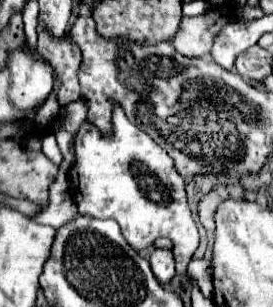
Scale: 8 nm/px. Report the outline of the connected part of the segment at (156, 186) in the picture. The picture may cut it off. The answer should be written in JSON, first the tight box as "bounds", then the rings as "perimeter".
{"bounds":[70,106,198,276],"perimeter":[[[120,106],[114,108],[112,116],[112,126],[114,132],[104,138],[98,134],[98,130],[84,122],[74,138],[76,146],[76,164],[70,168],[70,190],[74,196],[74,202],[78,204],[80,214],[90,214],[94,218],[114,218],[118,220],[124,238],[128,240],[130,246],[136,250],[142,250],[146,246],[152,246],[156,238],[170,238],[174,242],[174,258],[176,258],[176,272],[180,276],[188,276],[186,266],[192,260],[192,254],[198,248],[198,228],[194,224],[192,212],[186,202],[186,190],[184,190],[184,180],[174,168],[172,158],[140,128],[136,128],[122,112]]]}

